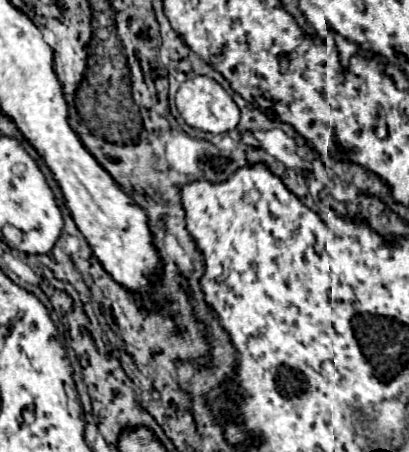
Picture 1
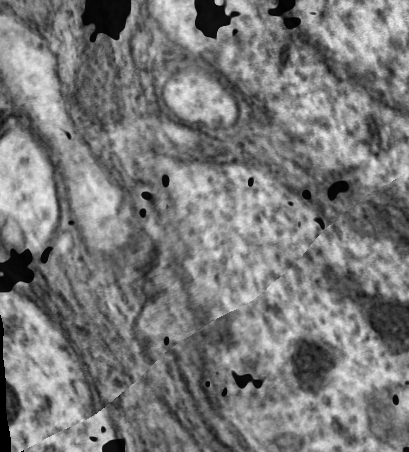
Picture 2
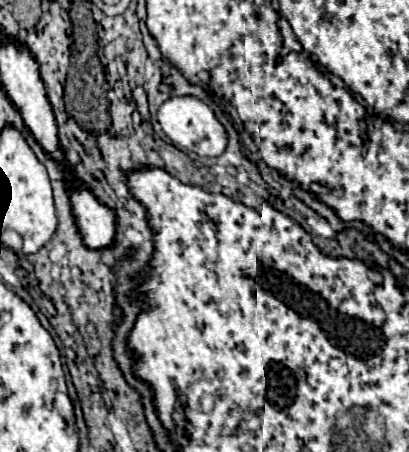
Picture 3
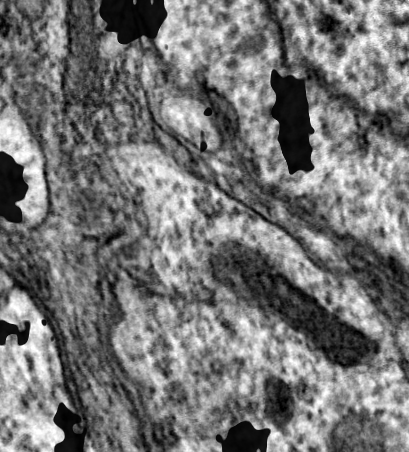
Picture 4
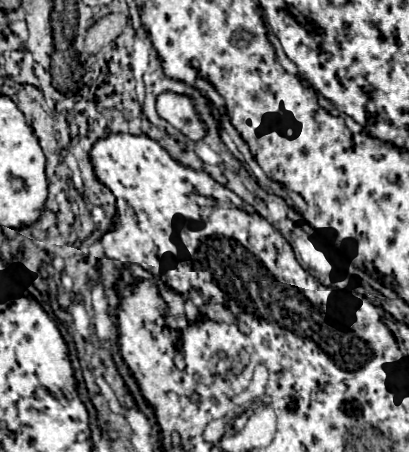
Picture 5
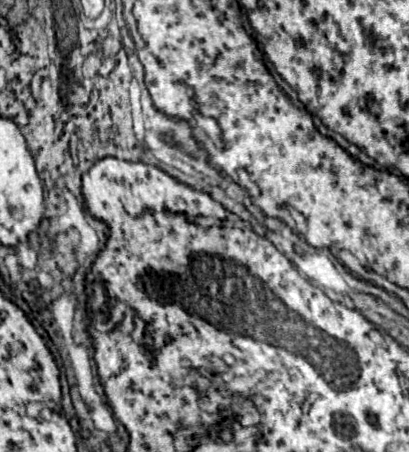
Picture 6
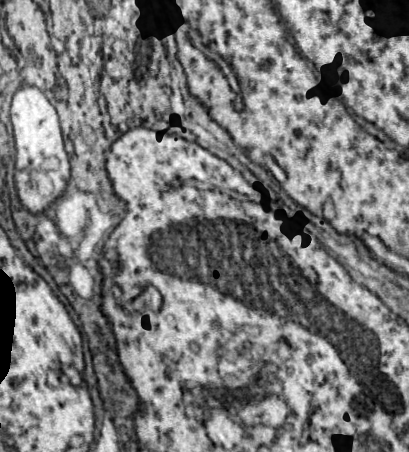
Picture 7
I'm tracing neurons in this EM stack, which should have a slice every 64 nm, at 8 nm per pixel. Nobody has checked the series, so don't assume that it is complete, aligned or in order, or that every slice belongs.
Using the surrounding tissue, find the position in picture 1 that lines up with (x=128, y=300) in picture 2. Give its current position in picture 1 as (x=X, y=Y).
(x=135, y=305)

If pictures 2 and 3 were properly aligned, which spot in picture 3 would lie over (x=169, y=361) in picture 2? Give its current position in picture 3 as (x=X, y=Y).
(x=142, y=391)

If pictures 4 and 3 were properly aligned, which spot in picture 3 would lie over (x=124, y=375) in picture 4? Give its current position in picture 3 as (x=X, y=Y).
(x=127, y=382)

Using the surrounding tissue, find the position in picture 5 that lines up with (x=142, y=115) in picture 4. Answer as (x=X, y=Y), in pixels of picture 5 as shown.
(x=131, y=108)

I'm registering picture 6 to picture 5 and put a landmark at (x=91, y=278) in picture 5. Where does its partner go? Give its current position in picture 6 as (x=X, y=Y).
(x=75, y=297)

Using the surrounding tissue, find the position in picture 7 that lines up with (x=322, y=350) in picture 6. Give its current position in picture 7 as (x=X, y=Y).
(x=342, y=329)

